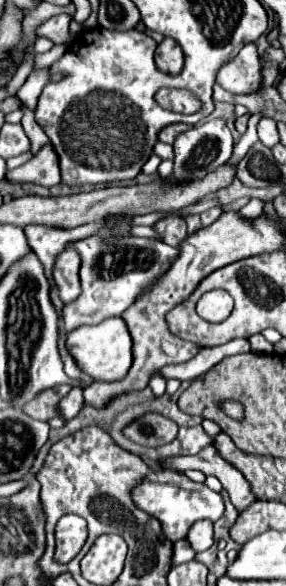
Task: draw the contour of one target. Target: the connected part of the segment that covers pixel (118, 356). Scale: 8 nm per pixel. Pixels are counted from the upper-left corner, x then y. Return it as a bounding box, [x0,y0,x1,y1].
[66,317,132,381]

